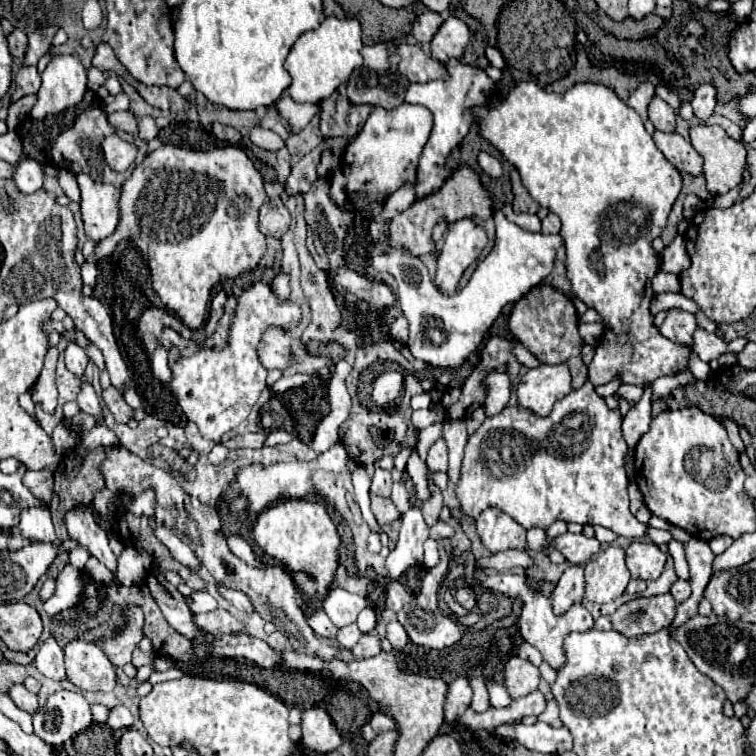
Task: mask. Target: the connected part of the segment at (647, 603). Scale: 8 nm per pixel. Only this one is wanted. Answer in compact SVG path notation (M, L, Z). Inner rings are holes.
M671 593L657 597L639 597L623 603L613 615L609 615L609 621L621 635L637 637L669 627L675 617L675 607L677 603Z

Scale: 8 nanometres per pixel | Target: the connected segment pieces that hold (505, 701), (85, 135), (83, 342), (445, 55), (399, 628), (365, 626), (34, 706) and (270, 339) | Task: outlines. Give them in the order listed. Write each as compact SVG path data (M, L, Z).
M485 681L487 683L487 689L489 689L489 697L491 697L491 705L493 707L497 707L497 709L501 709L501 707L507 707L513 699L511 699L511 695L507 693L507 689L505 689L505 685L499 685L499 683L493 683L493 681Z
M87 109L85 113L81 113L81 117L75 121L75 125L71 129L67 129L65 133L61 133L55 141L55 147L51 151L51 159L55 165L61 165L73 173L81 171L81 173L87 173L93 181L97 183L107 183L107 185L113 185L117 189L121 189L121 185L125 183L125 179L129 177L131 169L127 169L125 173L115 173L109 169L109 165L105 163L103 159L103 153L101 153L101 141L105 137L105 133L113 133L113 127L107 123L107 117L101 109Z
M71 329L71 331L63 331L61 333L61 337L63 339L71 339L71 341L77 341L81 347L89 347L91 345L91 341L83 335L83 331L79 331L79 329Z
M457 17L445 19L445 23L441 25L441 29L437 31L437 35L431 41L433 59L437 59L443 65L449 59L459 59L463 55L465 47L469 45L469 37L471 37L471 33L461 19L457 19Z
M393 621L387 625L387 639L395 649L405 649L405 645L409 643L409 635L399 621Z
M367 607L367 609L363 609L361 613L359 613L359 619L357 619L357 625L359 625L359 629L363 631L363 633L369 633L371 629L375 629L375 611L371 609L371 607Z
M13 685L13 687L11 687L9 697L15 701L15 705L17 705L17 707L25 709L25 711L27 711L27 713L31 713L31 715L39 709L37 695L35 695L35 693L29 693L23 685Z
M267 327L259 341L259 361L265 369L285 369L291 363L289 333L279 327Z

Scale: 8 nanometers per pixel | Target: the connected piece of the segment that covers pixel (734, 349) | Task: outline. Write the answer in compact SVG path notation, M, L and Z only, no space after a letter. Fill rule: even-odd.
M697 327L693 333L693 351L699 355L701 361L707 361L707 363L713 359L719 359L725 353L739 353L745 347L745 343L747 343L747 339L743 339L743 337L727 343L719 335L709 333L701 327Z

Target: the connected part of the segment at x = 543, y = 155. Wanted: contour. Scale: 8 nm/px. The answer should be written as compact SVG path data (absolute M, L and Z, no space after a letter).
M519 83L501 103L485 103L477 111L481 135L517 167L529 195L561 219L565 245L565 269L573 295L587 307L593 307L605 327L603 341L597 343L595 357L589 363L589 381L593 387L613 379L621 383L651 383L663 375L675 375L689 367L691 347L665 339L655 327L655 315L649 311L653 289L651 279L659 271L659 257L651 241L661 235L667 215L681 191L683 179L675 165L657 149L653 137L645 131L641 117L625 105L611 87L595 83L577 83L567 93L547 93L537 83Z

